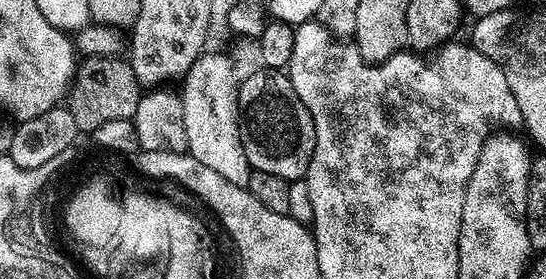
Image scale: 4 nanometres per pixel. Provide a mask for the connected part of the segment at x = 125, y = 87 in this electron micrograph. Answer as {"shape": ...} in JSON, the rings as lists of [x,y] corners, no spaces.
{"shape":[[[87,56],[77,67],[68,93],[68,107],[72,118],[76,118],[79,133],[93,134],[96,126],[104,126],[104,122],[133,120],[143,93],[143,85],[138,83],[132,66],[125,59]]]}

